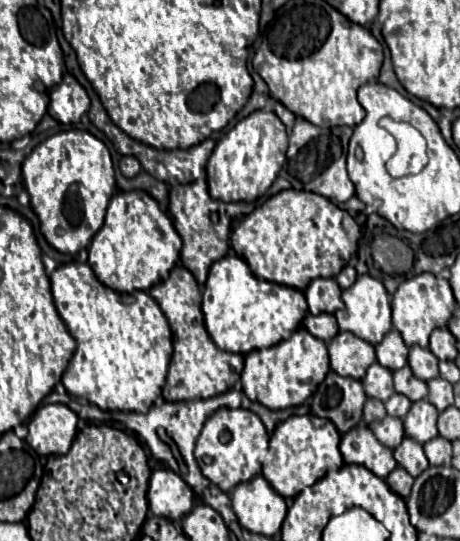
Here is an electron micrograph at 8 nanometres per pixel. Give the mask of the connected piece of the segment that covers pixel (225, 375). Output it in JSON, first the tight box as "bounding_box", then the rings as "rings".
{"bounding_box":[148,266,246,402],"rings":[[[176,266],[168,280],[162,284],[156,284],[148,290],[148,294],[158,302],[164,316],[168,318],[170,330],[172,330],[173,353],[168,378],[162,388],[162,396],[168,402],[184,402],[184,400],[198,400],[198,398],[212,398],[226,390],[230,390],[238,380],[244,367],[246,354],[232,354],[226,350],[218,350],[214,346],[212,338],[208,336],[204,328],[204,318],[200,310],[200,288],[194,280],[194,276],[184,268]]]}

